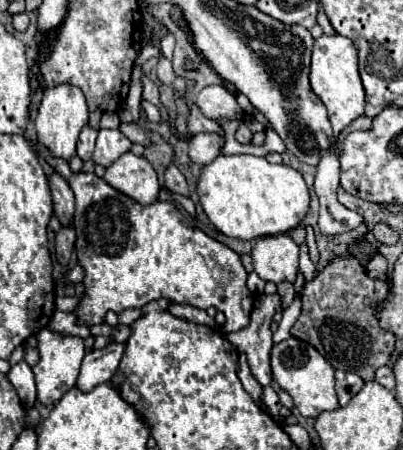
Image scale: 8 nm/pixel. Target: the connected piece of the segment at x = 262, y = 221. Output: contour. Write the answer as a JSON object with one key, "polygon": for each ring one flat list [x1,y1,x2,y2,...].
{"polygon":[[219,155,199,173,197,195,209,221,227,237,259,239,287,233,309,211,309,191,293,167,273,165,255,155]]}

